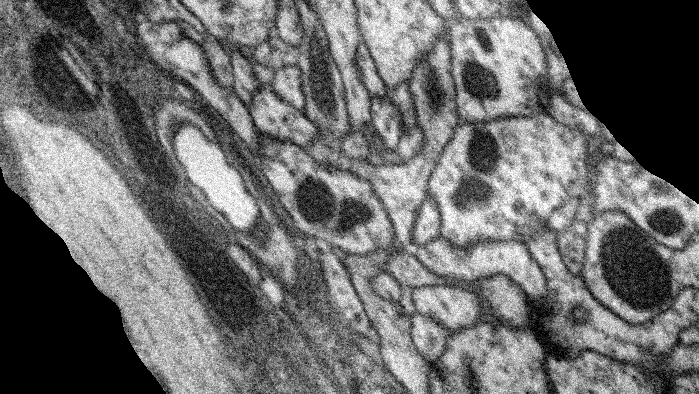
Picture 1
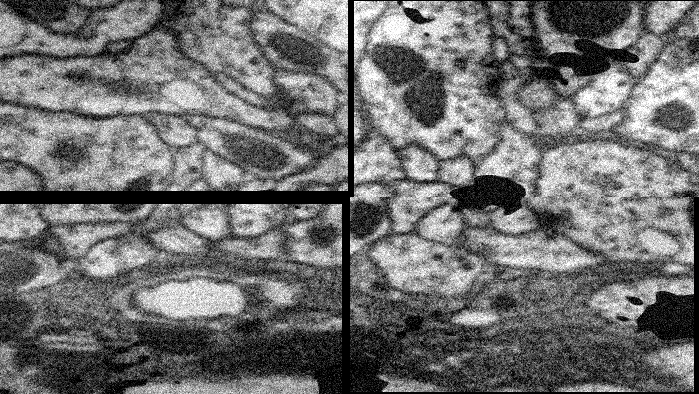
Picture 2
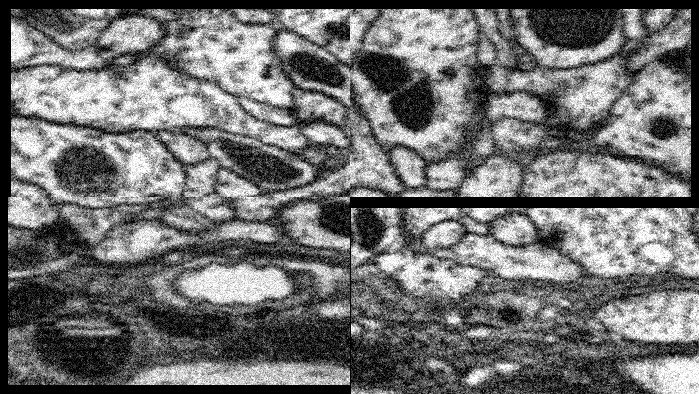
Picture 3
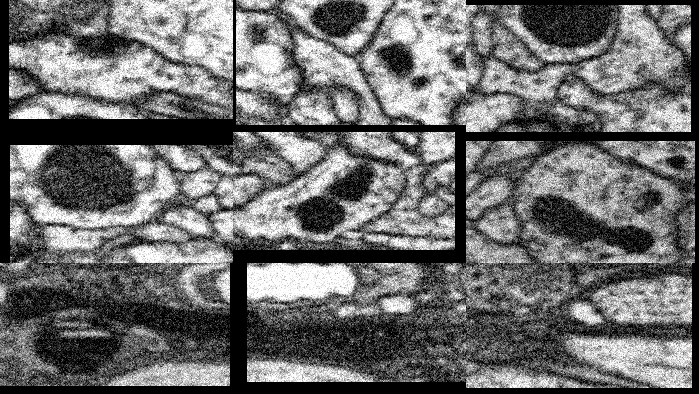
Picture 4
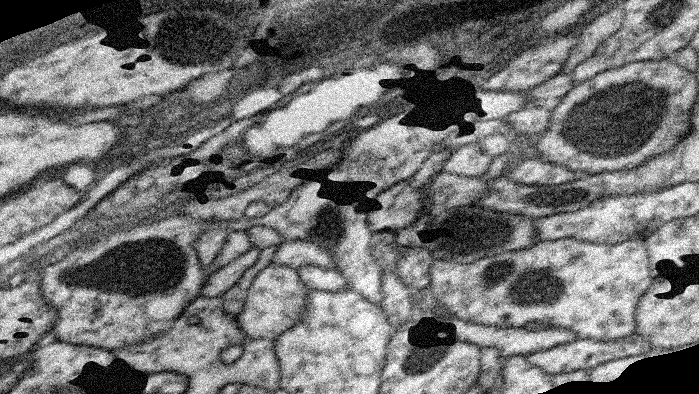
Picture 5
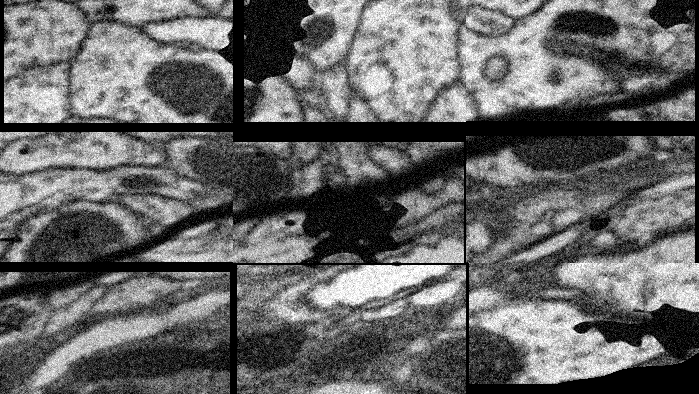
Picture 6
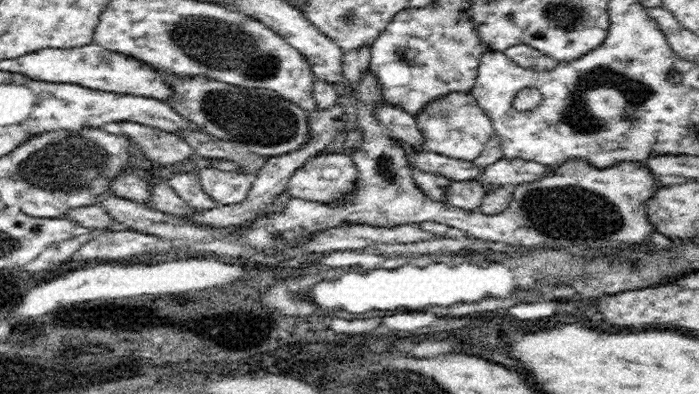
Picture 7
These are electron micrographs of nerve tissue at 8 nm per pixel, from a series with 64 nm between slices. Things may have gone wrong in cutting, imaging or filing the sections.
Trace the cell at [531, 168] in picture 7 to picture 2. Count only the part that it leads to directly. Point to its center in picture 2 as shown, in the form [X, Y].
[408, 200]

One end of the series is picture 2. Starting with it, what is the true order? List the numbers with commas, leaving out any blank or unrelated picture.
2, 3, 1, 4, 5, 6, 7

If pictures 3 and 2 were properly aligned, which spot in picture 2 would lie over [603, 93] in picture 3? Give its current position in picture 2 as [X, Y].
[615, 85]

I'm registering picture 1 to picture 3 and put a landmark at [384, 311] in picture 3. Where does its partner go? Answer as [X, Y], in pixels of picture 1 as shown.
[286, 286]

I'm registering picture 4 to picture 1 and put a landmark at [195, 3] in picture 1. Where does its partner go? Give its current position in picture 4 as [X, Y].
[111, 219]

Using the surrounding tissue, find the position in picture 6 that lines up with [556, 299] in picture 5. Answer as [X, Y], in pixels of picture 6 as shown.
[166, 69]

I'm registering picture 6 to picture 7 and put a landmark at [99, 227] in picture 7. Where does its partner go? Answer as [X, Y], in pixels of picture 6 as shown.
[106, 282]

